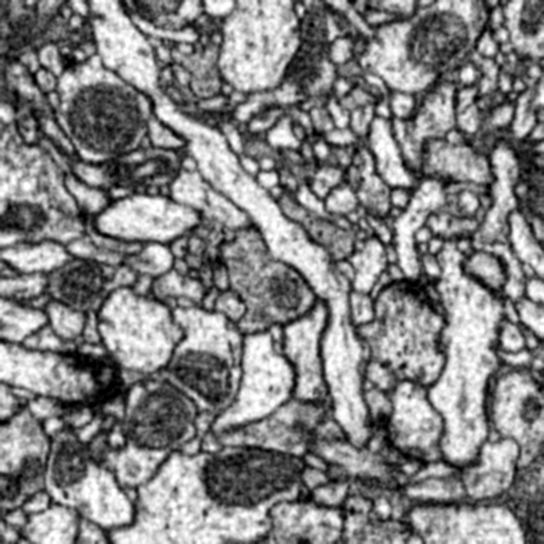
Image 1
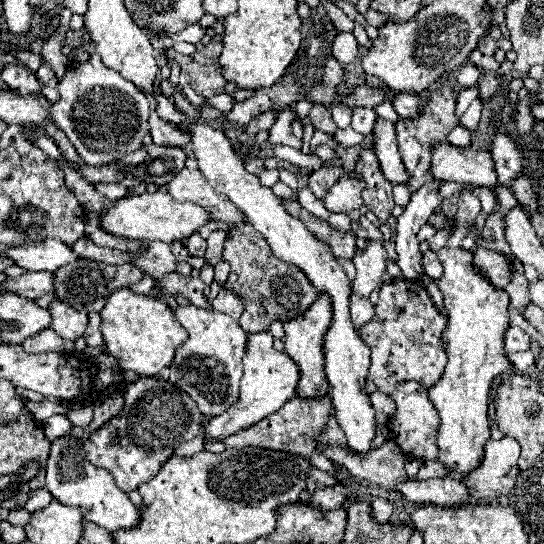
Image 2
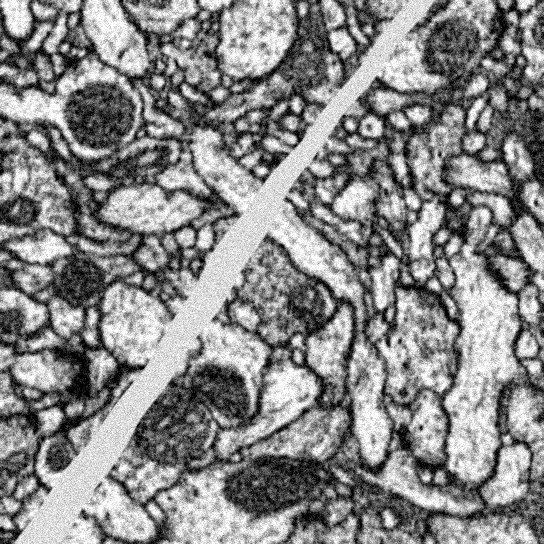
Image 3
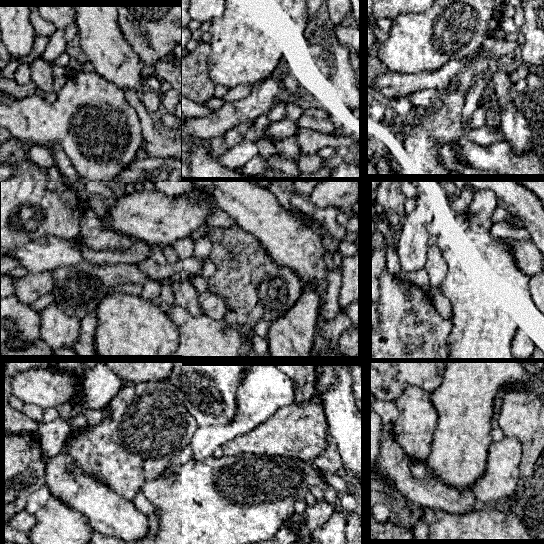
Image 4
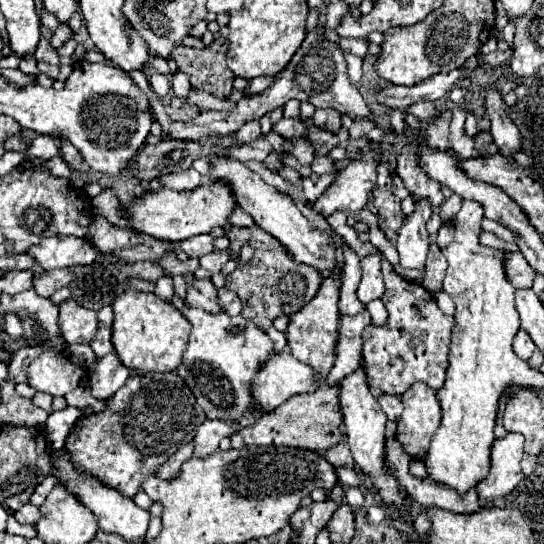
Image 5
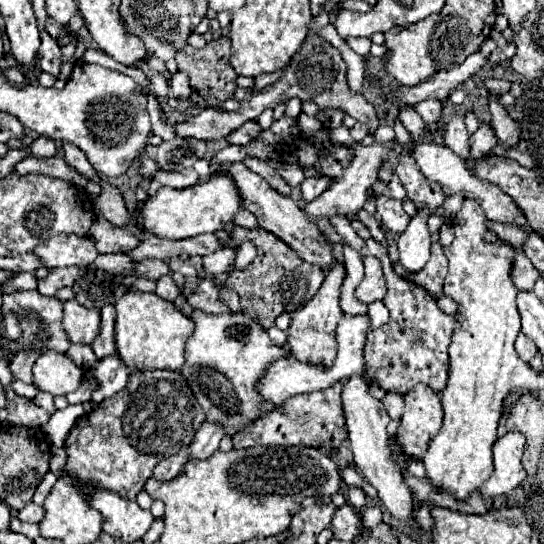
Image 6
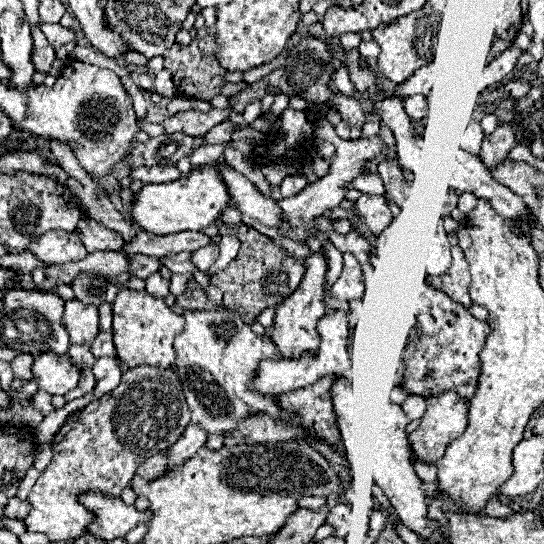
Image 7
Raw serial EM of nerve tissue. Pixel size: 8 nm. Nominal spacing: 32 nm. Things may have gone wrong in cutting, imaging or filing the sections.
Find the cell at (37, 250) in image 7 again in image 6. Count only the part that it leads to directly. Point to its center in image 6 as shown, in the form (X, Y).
(65, 250)

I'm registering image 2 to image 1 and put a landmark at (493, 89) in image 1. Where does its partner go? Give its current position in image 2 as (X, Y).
(493, 89)

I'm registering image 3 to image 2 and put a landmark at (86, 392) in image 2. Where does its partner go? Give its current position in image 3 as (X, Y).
(79, 386)

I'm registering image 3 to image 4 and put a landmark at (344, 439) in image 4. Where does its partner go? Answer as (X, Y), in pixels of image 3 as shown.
(367, 438)

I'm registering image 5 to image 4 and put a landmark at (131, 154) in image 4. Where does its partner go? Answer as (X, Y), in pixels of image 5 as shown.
(140, 140)

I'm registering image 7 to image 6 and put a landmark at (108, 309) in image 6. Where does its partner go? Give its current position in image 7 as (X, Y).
(103, 308)

